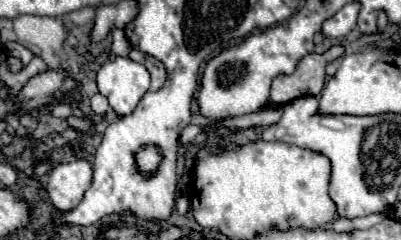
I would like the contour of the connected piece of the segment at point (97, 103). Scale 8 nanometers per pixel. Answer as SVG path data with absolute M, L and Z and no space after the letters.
M96 93L96 95L90 99L90 103L92 103L92 111L94 111L96 115L104 115L104 113L108 111L108 99L106 99L102 93Z

